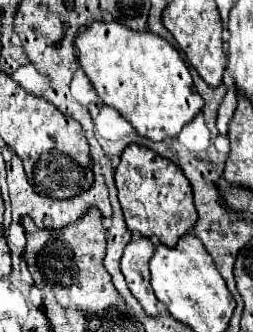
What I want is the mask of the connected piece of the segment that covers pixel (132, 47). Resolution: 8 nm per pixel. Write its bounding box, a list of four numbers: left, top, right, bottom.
[76,21,204,139]

